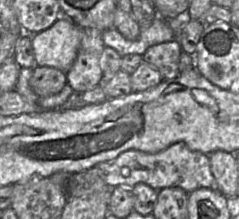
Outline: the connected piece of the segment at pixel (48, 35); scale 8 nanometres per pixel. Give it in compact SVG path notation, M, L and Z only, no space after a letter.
M60 18L50 28L32 35L38 67L54 67L66 73L77 57L80 40L81 28L67 18Z

